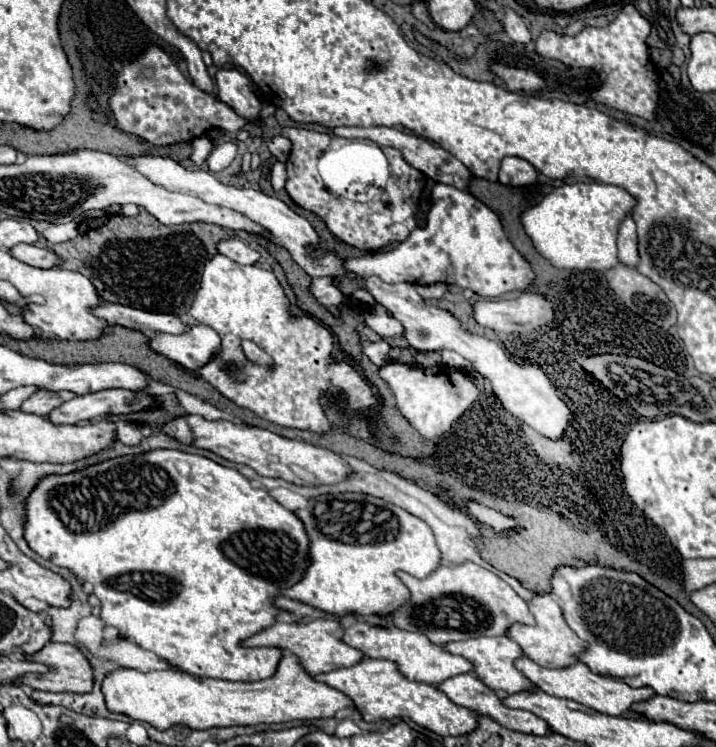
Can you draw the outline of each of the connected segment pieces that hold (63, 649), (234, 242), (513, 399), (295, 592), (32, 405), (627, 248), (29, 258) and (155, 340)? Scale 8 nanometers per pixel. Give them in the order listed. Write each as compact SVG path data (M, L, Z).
M50 641L26 659L44 663L50 671L44 675L22 675L12 685L30 685L34 689L66 693L86 693L92 685L90 663L74 645Z
M224 239L224 241L218 241L218 245L216 245L216 249L222 253L222 255L226 255L226 257L230 257L232 261L238 261L238 263L242 263L242 265L252 265L252 263L256 263L258 261L258 251L254 251L252 247L248 247L244 241L240 241L240 239Z
M368 277L366 279L366 287L370 289L370 293L374 295L374 299L384 305L402 325L404 325L404 335L410 343L410 347L414 349L434 349L434 351L442 351L442 349L454 349L460 355L464 355L466 359L470 359L476 367L476 371L488 381L490 389L494 391L494 395L502 401L502 405L506 405L506 409L520 421L528 423L530 427L534 427L538 433L556 439L562 437L562 433L566 431L568 423L570 423L570 409L568 405L558 397L552 381L544 375L544 371L530 363L530 361L522 361L516 363L514 359L510 359L508 351L486 339L480 337L476 333L468 333L460 329L460 323L444 309L438 307L430 307L426 305L420 295L416 293L412 283L384 283L378 277Z
M330 493L308 499L308 507L296 509L294 513L304 523L310 539L308 567L302 579L292 587L282 589L280 595L314 605L316 609L322 609L326 613L356 613L358 617L392 613L394 609L398 609L398 605L402 605L402 601L406 601L406 597L410 597L410 593L406 593L406 587L394 573L402 569L414 577L426 577L440 565L440 551L436 547L432 529L422 519L384 499L364 493Z
M34 393L32 397L28 397L20 411L24 413L34 413L34 415L40 415L40 417L48 417L48 413L56 407L60 407L62 403L70 401L74 397L74 393Z
M626 217L618 229L618 259L630 267L638 265L638 237L632 217Z
M18 243L18 245L10 247L8 251L14 259L28 263L32 267L40 267L40 269L50 269L50 267L56 267L60 263L60 257L56 257L50 249L28 245L28 243Z
M192 325L190 333L182 335L152 335L150 347L174 363L198 373L220 351L220 337L206 325Z

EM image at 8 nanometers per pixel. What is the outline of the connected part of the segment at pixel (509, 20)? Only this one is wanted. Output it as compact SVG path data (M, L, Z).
M506 9L502 23L504 23L505 33L508 37L512 37L514 41L518 41L518 43L528 43L528 41L532 41L532 39L530 39L530 31L526 29L522 17L520 17L514 9Z

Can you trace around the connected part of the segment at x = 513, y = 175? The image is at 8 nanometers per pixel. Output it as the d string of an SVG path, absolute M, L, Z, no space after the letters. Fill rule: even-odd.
M504 157L500 161L500 171L498 171L498 181L504 185L532 185L536 183L536 169L520 157Z

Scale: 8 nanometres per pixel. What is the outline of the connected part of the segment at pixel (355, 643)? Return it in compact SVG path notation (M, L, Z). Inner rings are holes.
M356 621L350 627L344 629L342 641L358 651L364 653L364 657L370 659L384 659L396 663L398 671L410 679L410 681L422 681L428 685L440 685L444 679L460 675L460 673L470 673L472 665L464 657L446 653L440 645L434 645L428 641L428 637L422 637L422 633L406 633L402 629L394 629L392 625L388 627L376 627L366 621Z

